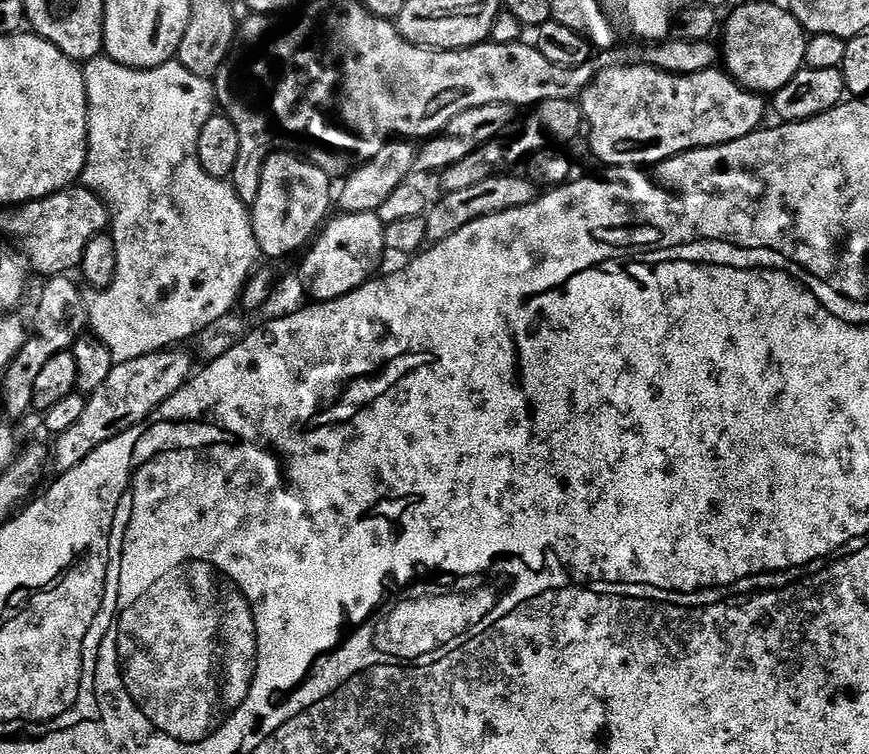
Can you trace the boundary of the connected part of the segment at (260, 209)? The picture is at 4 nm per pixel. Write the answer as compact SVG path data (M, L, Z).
M274 152L265 160L260 171L258 194L250 206L252 229L265 257L299 253L315 237L329 215L328 184L329 176L303 156Z

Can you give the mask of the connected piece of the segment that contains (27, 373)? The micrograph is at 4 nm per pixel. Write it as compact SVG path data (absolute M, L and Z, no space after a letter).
M71 275L54 276L40 292L40 301L36 304L36 317L30 320L30 331L24 341L22 350L15 356L3 373L4 398L9 401L13 396L19 398L31 397L34 381L39 371L46 366L50 358L58 353L69 351L77 339L76 328L85 327L86 306L76 290L76 284Z

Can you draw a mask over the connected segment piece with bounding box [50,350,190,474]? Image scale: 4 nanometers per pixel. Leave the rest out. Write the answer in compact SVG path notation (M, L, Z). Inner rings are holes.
M180 350L155 352L142 358L134 358L130 362L113 363L106 380L85 399L84 409L78 422L70 426L70 430L59 433L55 437L56 445L50 448L50 460L56 463L57 473L63 474L74 466L78 466L102 442L110 442L118 434L138 426L162 402L170 399L183 384L188 383L188 360Z

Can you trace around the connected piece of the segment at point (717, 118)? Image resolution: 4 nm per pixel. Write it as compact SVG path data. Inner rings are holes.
M638 63L630 68L611 68L599 72L582 93L582 109L588 144L593 154L602 163L608 164L604 166L638 168L662 164L696 148L713 148L746 138L765 123L764 100L761 93L751 92L740 81L733 80L727 71L716 66L698 74L675 76Z

